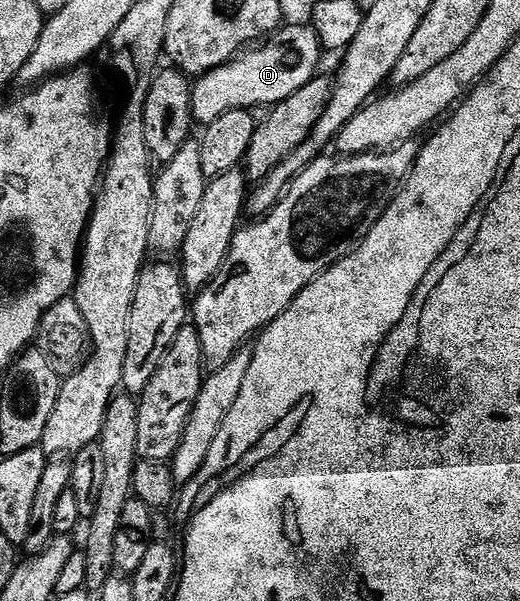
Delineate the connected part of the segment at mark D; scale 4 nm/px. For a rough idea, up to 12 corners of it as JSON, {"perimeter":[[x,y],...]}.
{"perimeter":[[284,24],[200,74],[192,119],[289,100],[320,73],[313,25]]}

